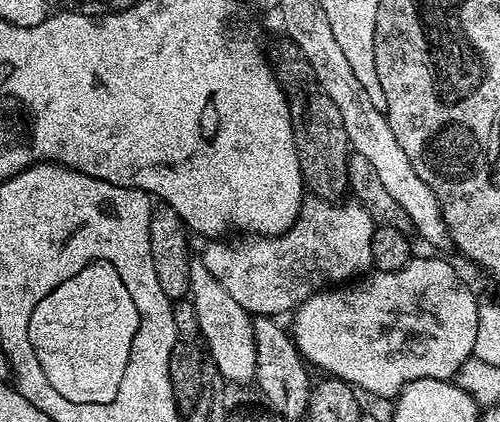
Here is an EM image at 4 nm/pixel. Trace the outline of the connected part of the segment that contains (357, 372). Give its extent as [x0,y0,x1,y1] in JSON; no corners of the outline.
[289,256,479,397]

